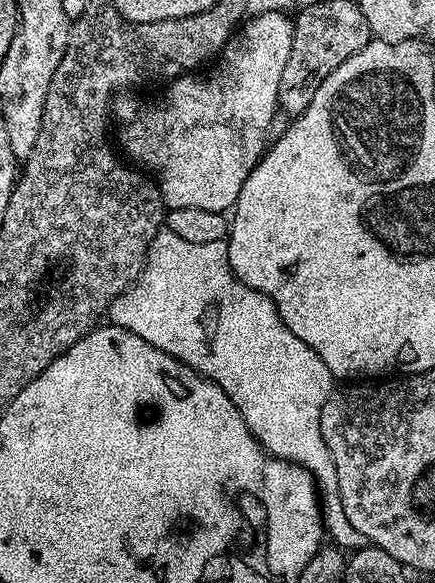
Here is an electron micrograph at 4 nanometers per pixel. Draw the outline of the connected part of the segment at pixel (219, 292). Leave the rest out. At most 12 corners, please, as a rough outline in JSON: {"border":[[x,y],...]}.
{"border":[[158,230],[107,318],[209,378],[323,530],[362,550],[321,413],[333,373],[223,246]]}

